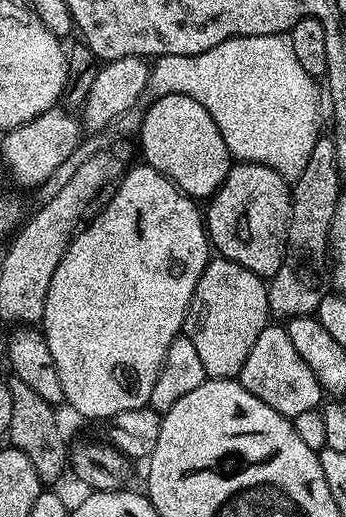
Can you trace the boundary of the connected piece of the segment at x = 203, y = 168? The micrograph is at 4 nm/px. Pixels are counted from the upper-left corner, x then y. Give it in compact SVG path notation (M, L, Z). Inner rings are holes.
M170 94L154 99L151 107L142 112L141 121L137 126L137 143L143 149L142 161L152 166L157 172L161 172L170 182L174 182L184 194L196 200L210 199L211 195L218 190L225 176L230 172L233 159L225 140L221 140L221 132L217 124L213 124L213 116L197 104L197 100L189 100L189 96Z

